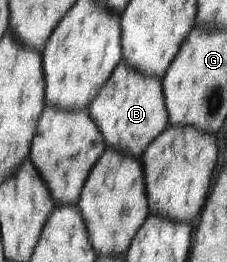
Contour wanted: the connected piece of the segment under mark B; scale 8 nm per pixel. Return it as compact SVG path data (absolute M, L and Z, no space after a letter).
M123 57L121 64L113 71L113 76L109 77L108 84L101 89L97 100L90 105L90 113L93 121L100 126L108 149L129 153L131 157L143 161L149 145L152 145L169 126L164 78L133 69L133 65L129 65L129 61L125 61Z

